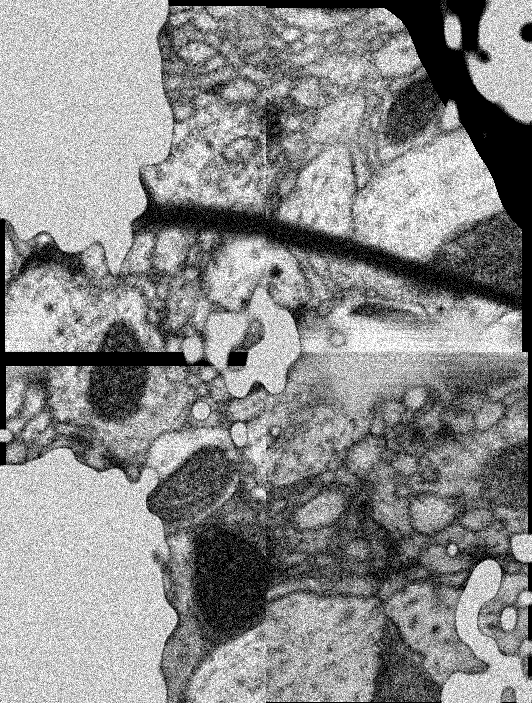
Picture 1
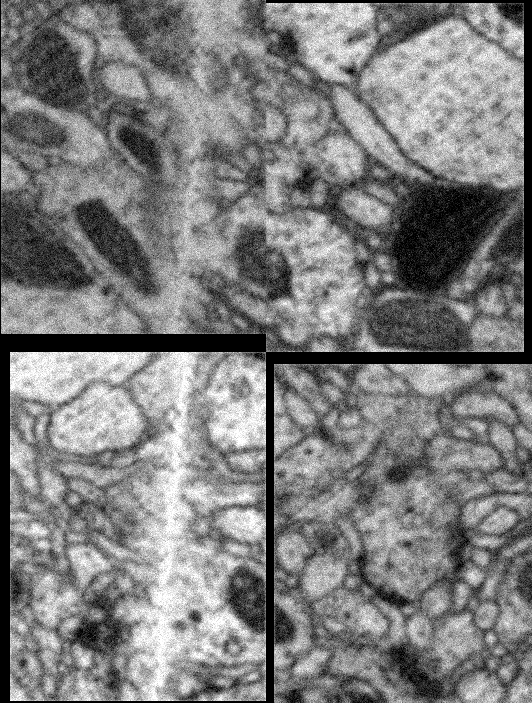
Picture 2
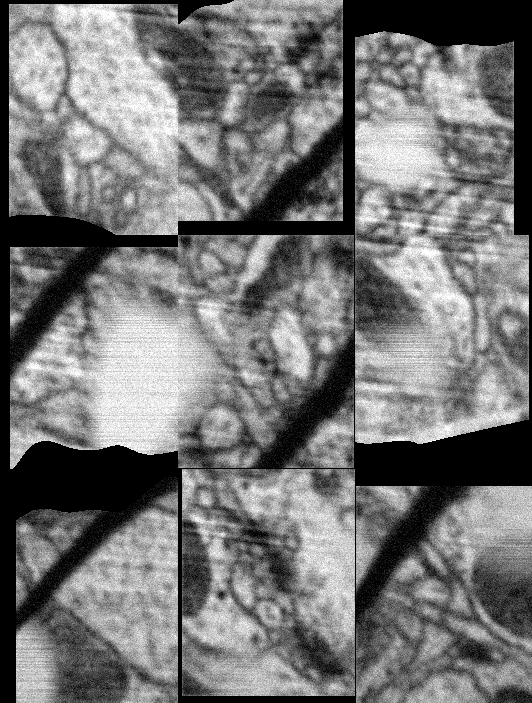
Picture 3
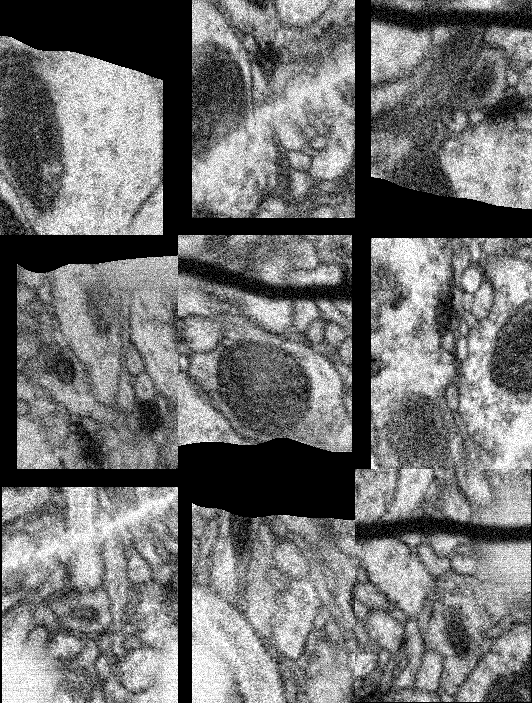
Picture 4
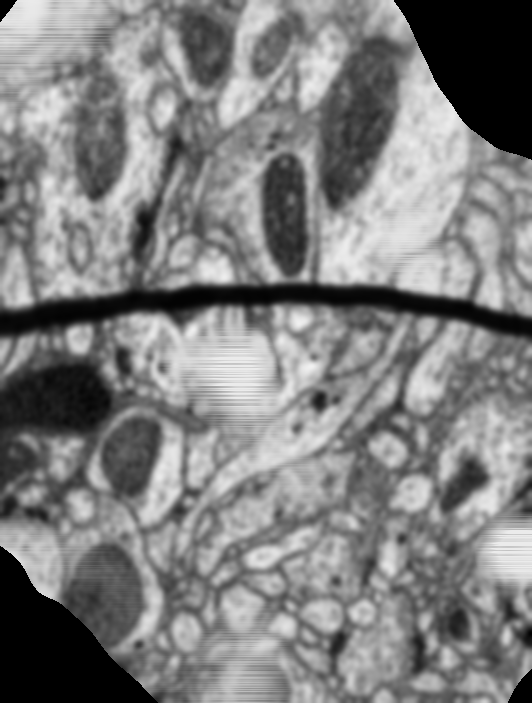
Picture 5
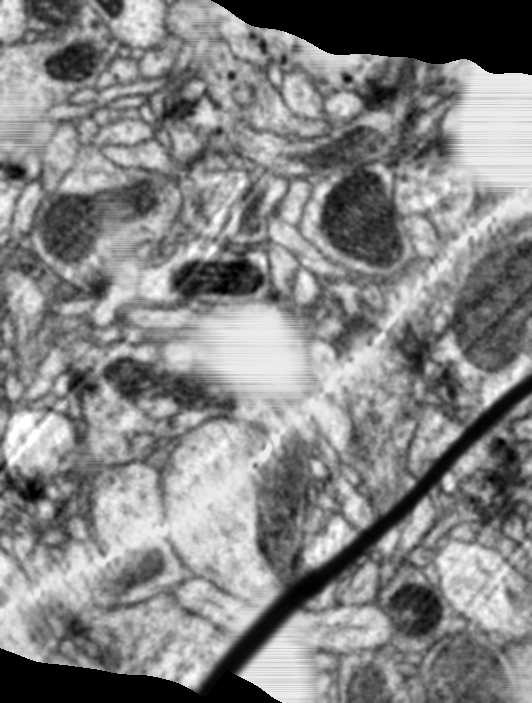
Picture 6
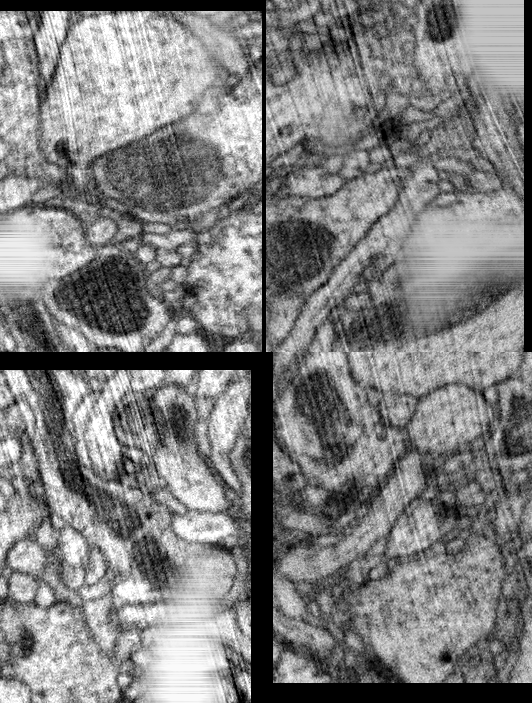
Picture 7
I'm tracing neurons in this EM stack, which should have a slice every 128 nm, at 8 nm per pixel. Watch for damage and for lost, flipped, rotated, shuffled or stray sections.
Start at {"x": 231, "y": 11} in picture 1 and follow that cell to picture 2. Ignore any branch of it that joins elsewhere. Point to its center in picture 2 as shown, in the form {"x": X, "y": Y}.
{"x": 46, "y": 641}

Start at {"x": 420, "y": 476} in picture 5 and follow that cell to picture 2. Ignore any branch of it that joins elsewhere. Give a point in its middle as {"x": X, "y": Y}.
{"x": 324, "y": 573}

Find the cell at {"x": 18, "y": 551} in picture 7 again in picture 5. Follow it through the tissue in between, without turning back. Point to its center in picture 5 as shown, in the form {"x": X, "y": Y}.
{"x": 327, "y": 615}

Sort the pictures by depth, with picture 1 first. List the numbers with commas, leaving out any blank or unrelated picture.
1, 2, 5, 4, 3, 7, 6

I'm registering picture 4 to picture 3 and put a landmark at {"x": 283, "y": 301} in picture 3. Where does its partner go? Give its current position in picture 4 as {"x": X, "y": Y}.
{"x": 409, "y": 488}

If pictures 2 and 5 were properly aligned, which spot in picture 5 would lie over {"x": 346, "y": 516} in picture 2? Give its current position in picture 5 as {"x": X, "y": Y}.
{"x": 334, "y": 486}

